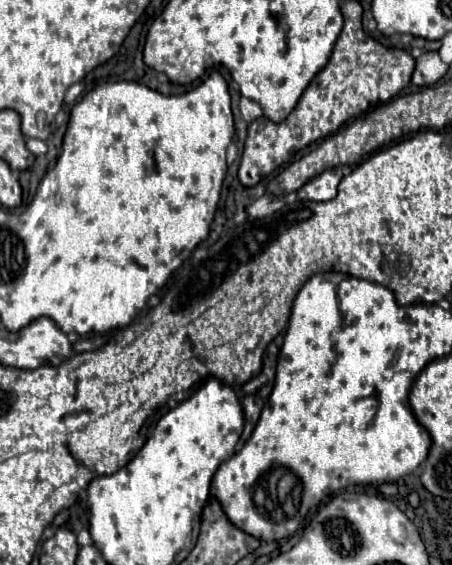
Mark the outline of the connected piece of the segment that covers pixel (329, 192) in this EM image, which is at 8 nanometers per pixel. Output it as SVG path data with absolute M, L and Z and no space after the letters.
M339 168L325 170L323 174L315 176L309 184L305 184L297 192L297 198L299 200L315 200L315 202L333 200L337 196L337 186L339 186L341 178L343 178L343 174L341 174Z

